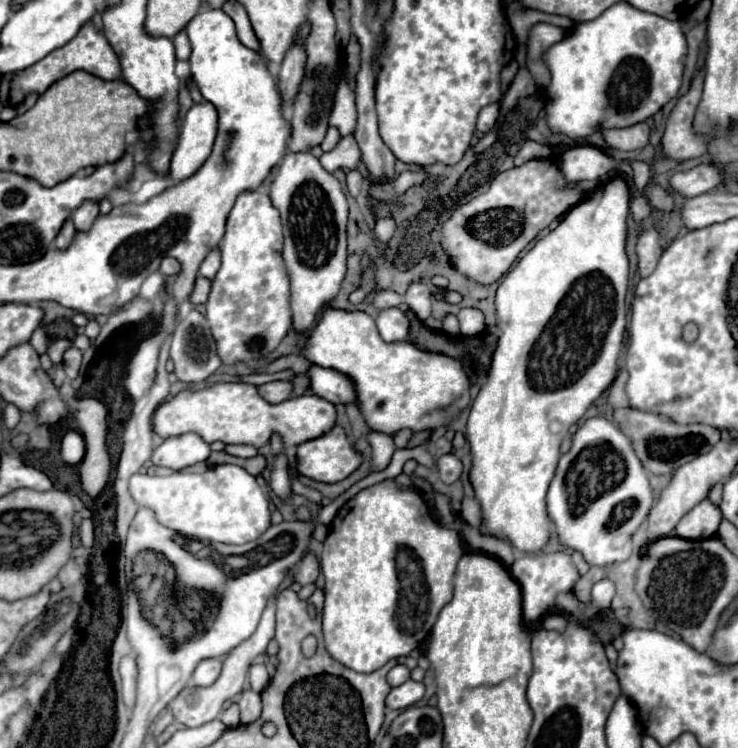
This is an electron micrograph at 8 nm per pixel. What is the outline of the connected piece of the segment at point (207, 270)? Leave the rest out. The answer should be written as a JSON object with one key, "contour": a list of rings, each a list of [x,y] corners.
{"contour":[[[212,248],[210,254],[206,256],[206,260],[200,266],[200,274],[212,280],[216,276],[216,272],[218,272],[218,264],[220,264],[220,250],[218,248]]]}

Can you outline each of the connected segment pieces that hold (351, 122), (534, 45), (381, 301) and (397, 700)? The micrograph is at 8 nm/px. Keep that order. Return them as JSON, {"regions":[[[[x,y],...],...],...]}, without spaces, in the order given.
{"regions":[[[[340,80],[334,92],[334,104],[328,118],[328,126],[338,128],[340,136],[350,136],[356,132],[356,122],[358,122],[358,112],[354,104],[354,92],[344,80]]],[[[536,24],[530,30],[530,38],[528,38],[528,60],[538,60],[544,56],[544,52],[554,46],[556,42],[560,42],[566,36],[566,32],[558,26],[552,24]]],[[[378,290],[376,292],[376,300],[374,306],[384,310],[384,308],[392,308],[392,306],[400,306],[404,302],[404,298],[392,290]]],[[[406,680],[400,686],[394,686],[390,694],[386,696],[386,706],[394,710],[404,710],[412,704],[416,704],[424,696],[424,684],[416,680]]]]}

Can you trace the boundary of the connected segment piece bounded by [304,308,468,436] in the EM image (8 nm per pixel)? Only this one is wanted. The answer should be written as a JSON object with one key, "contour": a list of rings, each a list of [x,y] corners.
{"contour":[[[326,308],[310,332],[304,356],[322,368],[344,372],[356,382],[360,412],[376,432],[396,434],[400,428],[414,432],[436,428],[452,418],[452,402],[464,398],[468,404],[468,378],[458,360],[422,352],[414,344],[386,344],[376,330],[374,318],[364,312]]]}

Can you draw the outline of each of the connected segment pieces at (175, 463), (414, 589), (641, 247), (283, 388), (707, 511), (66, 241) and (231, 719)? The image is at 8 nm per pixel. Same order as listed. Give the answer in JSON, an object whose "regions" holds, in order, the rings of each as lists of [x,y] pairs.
{"regions":[[[[188,432],[180,436],[166,438],[152,454],[152,462],[156,466],[166,466],[172,470],[184,470],[198,462],[206,462],[212,454],[212,448],[208,442],[204,442],[202,436]]],[[[394,480],[360,490],[338,510],[320,556],[324,574],[322,632],[328,654],[356,672],[374,672],[392,658],[408,656],[432,630],[440,610],[450,602],[454,568],[460,556],[458,532],[442,528],[432,520],[420,492],[398,490]]],[[[646,228],[642,232],[642,238],[638,242],[638,272],[642,278],[650,276],[654,272],[654,268],[658,266],[658,260],[662,256],[664,248],[662,248],[662,236],[656,228]]],[[[268,382],[268,384],[262,384],[262,386],[258,386],[258,394],[270,404],[280,404],[280,402],[292,398],[292,382]]],[[[702,500],[698,506],[694,506],[690,512],[682,516],[682,520],[676,526],[676,534],[684,540],[710,538],[716,536],[720,520],[722,520],[720,508],[714,506],[710,500]]],[[[68,220],[68,222],[64,224],[64,228],[62,228],[62,232],[60,232],[60,234],[56,236],[56,240],[54,240],[56,250],[66,250],[66,248],[72,244],[74,236],[76,236],[76,228],[74,228],[72,220]]],[[[232,704],[228,710],[224,710],[220,714],[220,720],[228,726],[228,728],[234,728],[240,724],[240,712],[238,712],[238,704]]]]}

